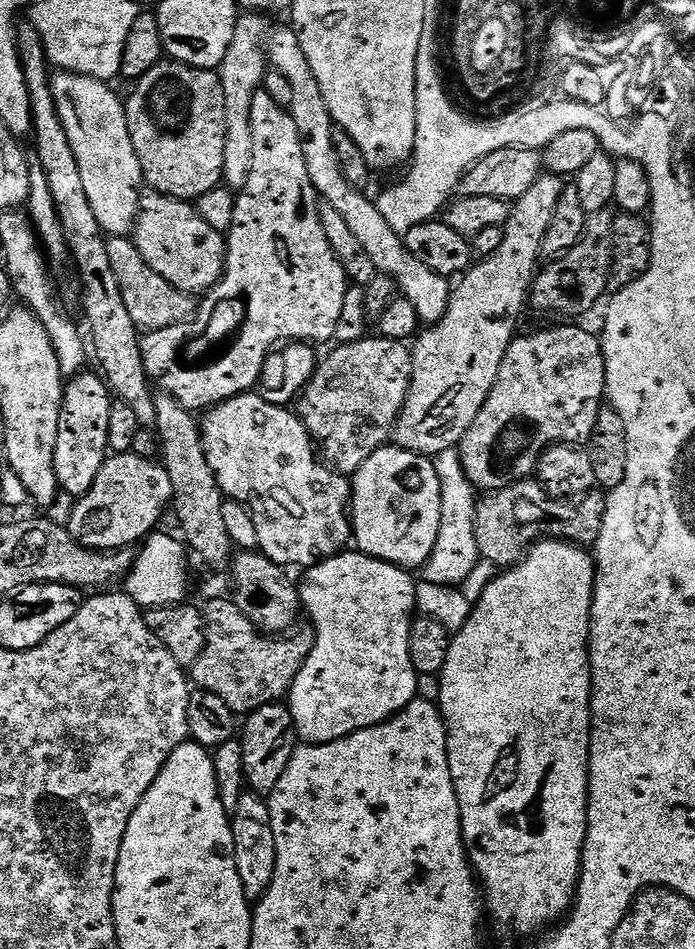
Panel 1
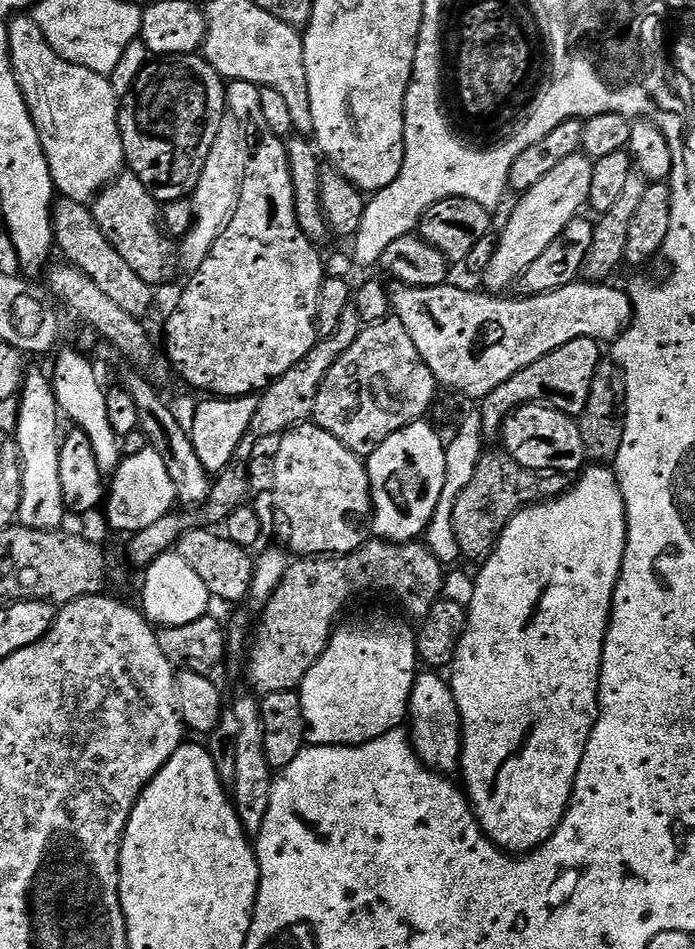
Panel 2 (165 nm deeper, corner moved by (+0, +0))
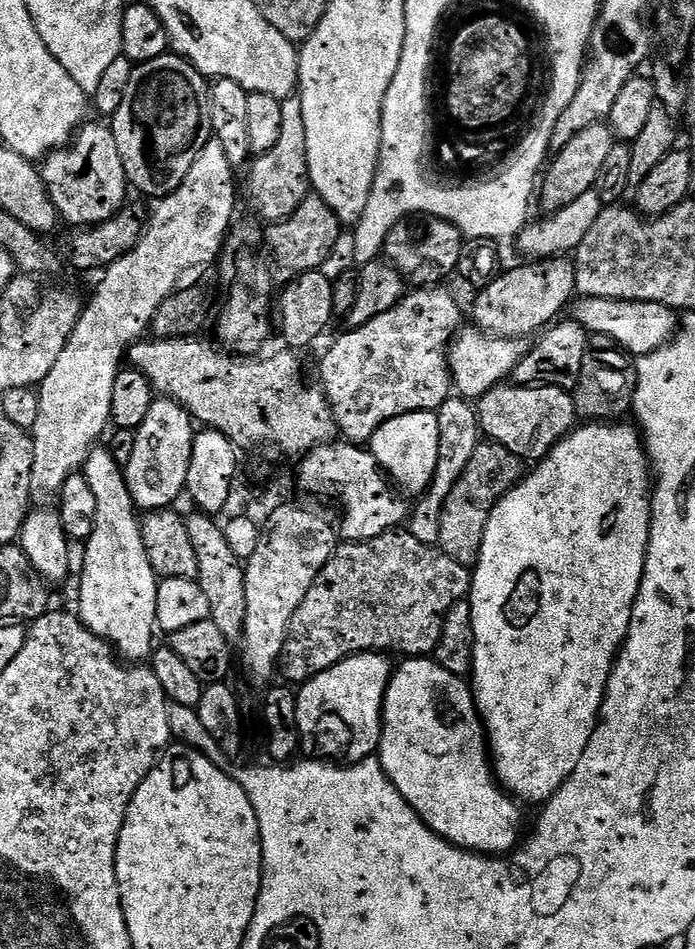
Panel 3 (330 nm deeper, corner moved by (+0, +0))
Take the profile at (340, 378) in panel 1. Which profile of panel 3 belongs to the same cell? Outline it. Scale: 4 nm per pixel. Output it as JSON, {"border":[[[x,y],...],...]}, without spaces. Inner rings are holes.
{"border":[[[432,286],[427,290],[412,291],[409,291],[404,299],[399,300],[393,308],[386,310],[386,314],[378,314],[378,318],[366,322],[366,326],[345,331],[345,336],[340,336],[333,342],[332,349],[325,354],[324,361],[320,364],[321,381],[319,380],[319,383],[322,385],[324,395],[327,396],[328,402],[332,406],[332,413],[338,425],[339,435],[345,441],[357,446],[367,445],[371,441],[372,435],[383,424],[390,422],[390,418],[398,418],[402,414],[410,414],[411,412],[436,412],[453,395],[454,385],[452,383],[452,371],[448,368],[448,350],[454,334],[461,331],[462,328],[462,323],[460,324],[460,304],[444,289],[444,286]]]}

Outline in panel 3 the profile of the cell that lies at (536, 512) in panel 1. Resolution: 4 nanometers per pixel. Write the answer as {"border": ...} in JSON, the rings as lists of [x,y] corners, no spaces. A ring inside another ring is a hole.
{"border":[[[481,442],[471,455],[465,472],[458,478],[450,496],[446,498],[445,505],[442,506],[441,536],[438,545],[440,551],[450,558],[454,558],[454,562],[458,562],[464,568],[471,569],[480,558],[484,531],[494,506],[511,488],[516,487],[525,475],[525,461],[510,454],[510,450],[506,450],[506,446]]]}

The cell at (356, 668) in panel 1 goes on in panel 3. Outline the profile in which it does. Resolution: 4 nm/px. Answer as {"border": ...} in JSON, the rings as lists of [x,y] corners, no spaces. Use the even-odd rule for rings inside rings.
{"border":[[[358,652],[304,681],[302,690],[296,692],[296,705],[302,733],[300,748],[305,757],[350,765],[369,759],[379,749],[384,696],[394,671],[394,664],[388,660],[378,652]]]}

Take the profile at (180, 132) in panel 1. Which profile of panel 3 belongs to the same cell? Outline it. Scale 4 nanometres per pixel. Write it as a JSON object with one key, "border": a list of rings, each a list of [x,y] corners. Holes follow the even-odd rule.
{"border":[[[165,54],[135,65],[126,98],[111,117],[110,127],[129,185],[144,196],[163,198],[174,194],[190,174],[198,150],[213,139],[206,77],[193,64],[175,54]]]}

